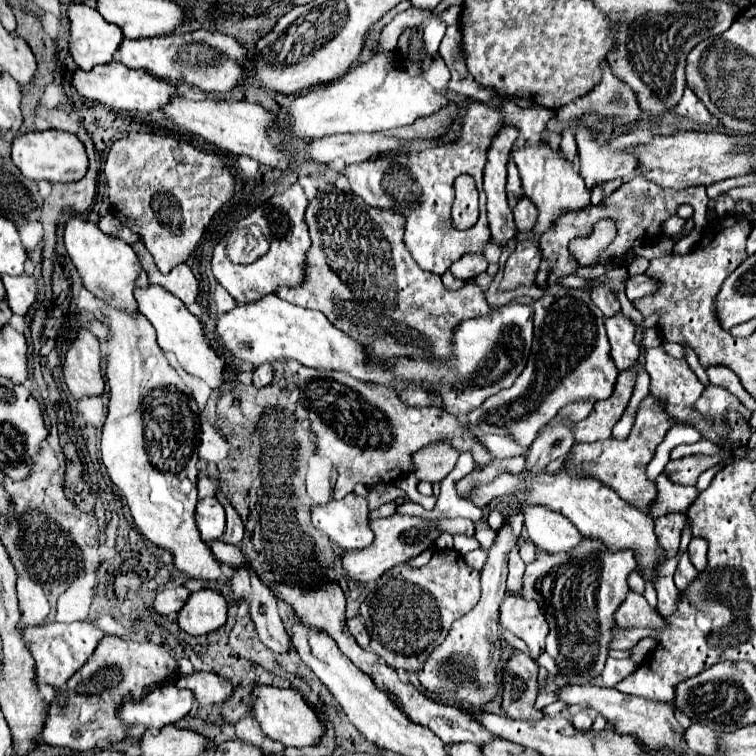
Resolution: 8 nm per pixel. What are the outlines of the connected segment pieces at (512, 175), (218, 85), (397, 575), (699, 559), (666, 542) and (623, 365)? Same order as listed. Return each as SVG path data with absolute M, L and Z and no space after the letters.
M513 158L507 164L509 176L507 176L507 196L509 196L509 206L513 208L517 204L517 200L523 196L523 188L521 188L521 178L517 172L517 166L513 164Z
M197 30L183 34L173 32L155 38L123 40L115 58L133 70L141 68L155 78L185 82L189 86L197 86L203 92L227 92L245 80L245 72L241 68L241 60L245 62L245 48L235 38L219 32Z
M437 550L429 564L411 570L409 566L395 566L395 570L387 570L383 578L379 578L375 590L371 590L361 604L359 616L361 622L367 626L367 632L371 634L371 650L393 670L405 670L405 672L419 672L423 668L423 662L429 658L431 650L435 650L445 638L451 628L451 624L465 616L481 596L481 584L479 584L479 572L471 570L471 566L463 560L463 556L457 550Z
M693 538L689 544L689 558L697 572L703 572L707 568L707 542L703 538Z
M668 513L654 520L654 532L658 544L665 548L665 557L673 558L679 550L679 540L685 525L684 513Z
M619 312L617 316L605 320L605 328L611 342L611 358L615 366L619 370L631 368L639 356L639 346L635 342L635 322L627 314Z

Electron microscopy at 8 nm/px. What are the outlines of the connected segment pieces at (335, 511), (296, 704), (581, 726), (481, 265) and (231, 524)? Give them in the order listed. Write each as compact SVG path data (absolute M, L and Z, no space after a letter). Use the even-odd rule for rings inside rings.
M349 494L341 500L329 500L321 506L311 506L311 522L317 530L327 534L331 542L345 550L359 550L371 544L367 500Z
M257 684L251 692L249 714L259 722L263 734L283 742L285 746L313 746L319 742L319 738L325 732L325 724L319 722L317 714L307 706L303 696L295 690L283 690L283 688Z
M583 708L581 712L577 712L577 714L575 714L575 718L573 718L573 726L575 726L577 730L591 730L593 720L595 720L593 712L589 712L589 710L585 710L585 708Z
M465 254L457 262L453 262L449 270L453 272L455 278L467 280L467 278L475 278L477 274L485 272L487 270L487 262L485 262L483 254Z
M217 492L217 498L219 498L219 502L223 504L223 508L225 508L225 514L227 514L227 530L225 530L225 534L221 536L221 540L225 542L225 544L239 544L241 542L241 538L243 538L243 522L241 522L241 518L239 518L239 514L235 512L235 508L229 504L229 500L221 494L221 492Z

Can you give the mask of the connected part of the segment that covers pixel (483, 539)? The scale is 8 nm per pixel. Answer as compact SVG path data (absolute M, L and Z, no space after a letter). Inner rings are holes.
M491 504L483 506L483 508L481 508L483 516L475 522L475 538L479 540L479 544L481 544L483 550L489 550L491 544L493 544L493 538L495 538L495 530L493 530L493 528L489 526L489 522L487 522L489 510L491 510Z

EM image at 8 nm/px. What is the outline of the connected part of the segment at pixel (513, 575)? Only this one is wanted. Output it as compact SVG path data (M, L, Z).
M517 548L511 550L511 560L508 561L508 576L507 576L507 588L511 590L517 590L521 586L521 576L525 572L526 564L521 559Z

